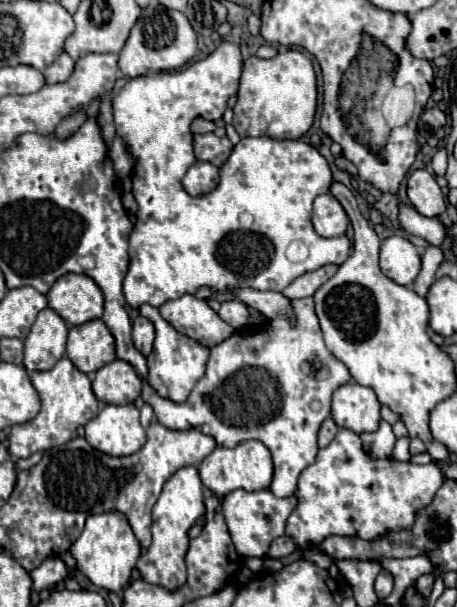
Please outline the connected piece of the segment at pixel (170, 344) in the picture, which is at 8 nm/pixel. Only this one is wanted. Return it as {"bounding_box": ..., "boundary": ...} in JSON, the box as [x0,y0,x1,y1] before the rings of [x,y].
{"bounding_box":[140,305,208,403],"boundary":[[[142,305],[140,315],[150,319],[156,327],[156,339],[154,339],[154,349],[148,355],[148,381],[150,385],[158,391],[160,397],[172,399],[176,403],[182,403],[188,399],[192,387],[196,381],[204,375],[206,371],[206,361],[208,361],[208,347],[202,347],[194,339],[180,335],[168,321],[162,319],[160,311],[152,305]]]}

